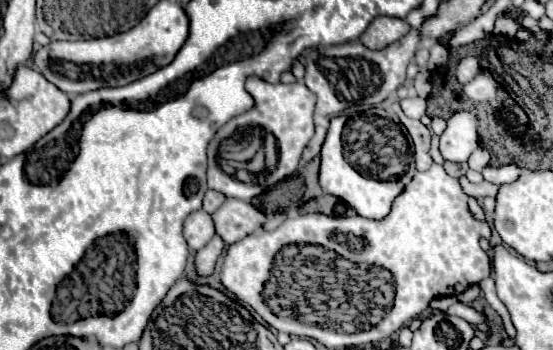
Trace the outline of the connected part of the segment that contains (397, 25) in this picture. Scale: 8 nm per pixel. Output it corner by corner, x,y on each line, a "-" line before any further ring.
377,16
369,28
361,36
361,44
369,50
383,50
389,44
397,42
401,36
405,36
411,30
411,26
401,18
389,18
389,16

